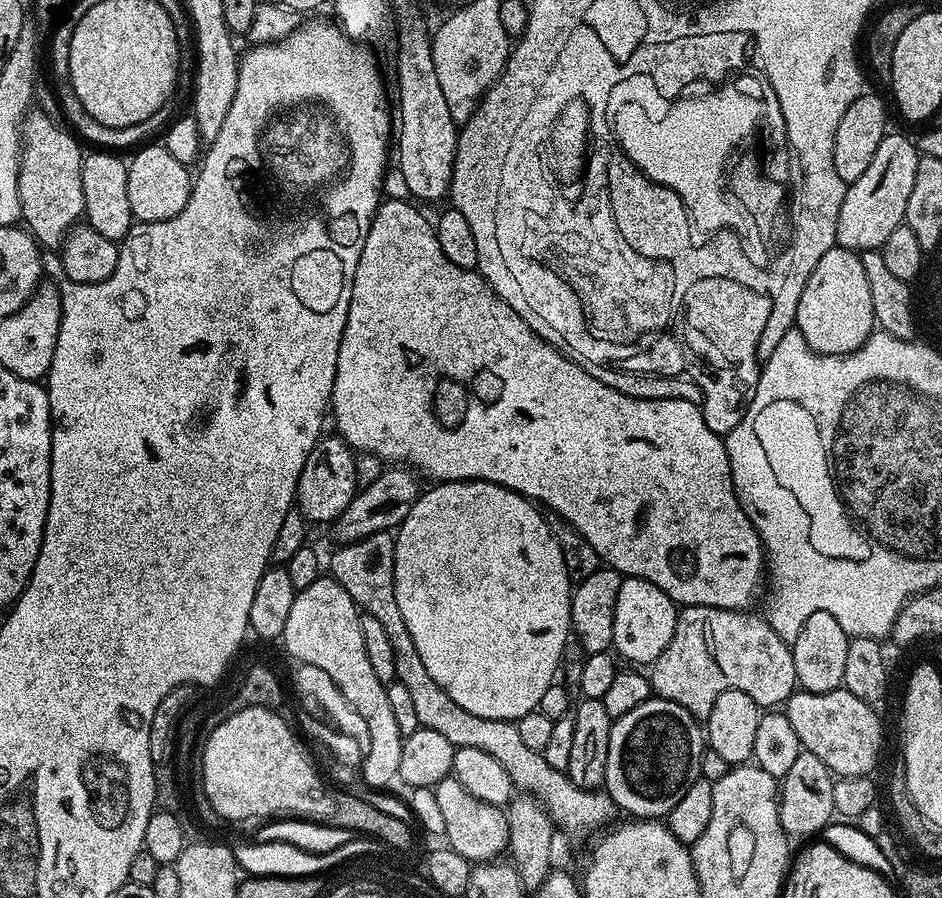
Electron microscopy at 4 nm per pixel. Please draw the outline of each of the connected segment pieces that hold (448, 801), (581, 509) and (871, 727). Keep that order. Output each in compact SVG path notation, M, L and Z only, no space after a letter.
M453 775L442 778L434 791L438 798L438 807L442 809L442 818L446 821L446 830L443 839L447 847L452 848L462 858L471 862L492 862L508 846L508 818L503 807L487 804L474 794L470 794Z
M385 199L381 203L379 210L374 214L372 225L370 226L370 234L366 234L366 246L362 246L362 258L358 258L358 270L354 274L354 286L350 294L346 326L342 330L342 342L338 346L338 366L336 367L332 403L330 405L330 416L331 419L336 419L335 431L338 435L357 453L369 452L372 455L376 455L383 462L391 462L396 466L407 466L419 473L421 477L429 476L429 481L432 482L485 480L486 482L494 482L503 488L514 490L519 496L524 496L527 500L543 506L548 512L558 513L565 522L573 524L578 530L578 534L582 534L582 538L586 538L586 542L590 542L590 546L594 546L594 550L598 550L601 561L607 567L613 568L615 572L621 573L624 576L637 576L638 578L646 578L646 582L654 582L654 586L658 586L658 590L662 590L669 598L675 600L677 605L687 606L693 604L694 606L714 606L715 608L747 609L751 605L748 603L751 602L752 595L760 588L760 580L762 584L766 576L764 543L760 541L760 535L756 533L755 526L750 522L747 514L744 513L744 508L736 496L736 487L732 481L730 458L728 457L728 446L725 437L719 436L706 426L701 405L697 401L695 404L694 401L688 400L692 398L667 398L668 400L634 398L630 394L622 394L618 390L614 390L614 386L594 378L594 374L590 374L583 363L577 362L571 355L568 355L569 357L563 356L559 352L561 349L557 345L544 340L537 332L530 330L528 323L484 281L484 277L480 275L479 271L463 268L462 266L454 266L454 262L450 262L450 258L446 258L446 254L442 254L442 246L438 246L438 238L436 237L433 221L431 219L427 220L415 206L417 207L415 203L408 200Z
M844 687L829 692L797 690L784 701L783 715L794 726L803 751L815 754L826 762L833 777L872 776L880 760L880 747L884 744L884 728L873 705L854 698Z

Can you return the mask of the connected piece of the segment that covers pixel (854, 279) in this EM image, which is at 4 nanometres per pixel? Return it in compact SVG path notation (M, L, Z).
M834 246L822 254L818 266L814 266L814 274L810 274L802 290L802 298L798 298L794 326L802 334L802 338L806 338L808 345L823 356L845 356L867 342L877 323L874 302L870 302L870 286L866 283L866 270L862 270L862 262L857 253L848 248Z

